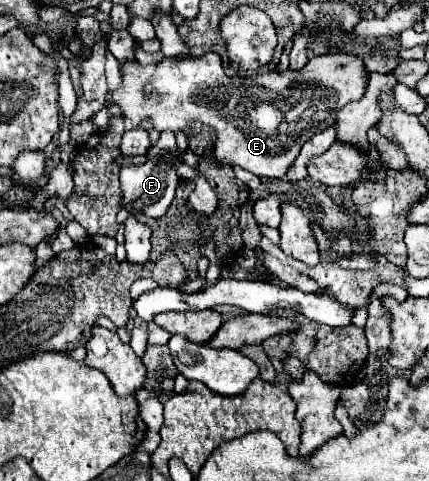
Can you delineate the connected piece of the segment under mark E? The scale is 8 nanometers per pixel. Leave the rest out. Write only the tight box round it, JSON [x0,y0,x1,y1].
[113,52,367,178]

